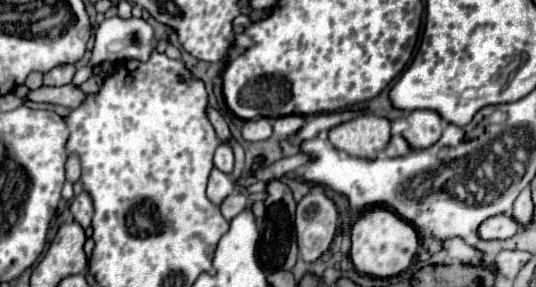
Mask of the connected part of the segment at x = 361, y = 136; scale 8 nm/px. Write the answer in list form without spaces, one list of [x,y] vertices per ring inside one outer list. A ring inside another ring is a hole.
[[[366,113],[334,127],[328,139],[336,149],[352,157],[376,159],[390,141],[390,125],[390,119]]]

